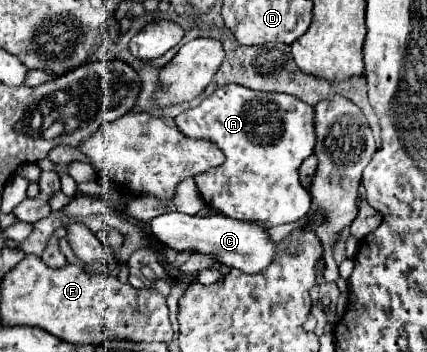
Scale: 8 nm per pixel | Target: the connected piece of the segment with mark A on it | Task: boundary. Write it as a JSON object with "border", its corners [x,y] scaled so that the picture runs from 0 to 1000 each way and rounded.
{"border":[[[529,239],[501,256],[496,273],[468,290],[468,301],[445,307],[412,330],[417,364],[445,386],[445,392],[482,392],[492,403],[506,403],[511,420],[529,438],[529,460],[511,477],[496,477],[478,494],[468,494],[459,511],[459,528],[496,591],[511,602],[539,614],[539,619],[567,619],[567,625],[604,625],[618,631],[618,642],[651,642],[670,631],[703,625],[726,597],[726,551],[707,528],[698,477],[703,466],[735,432],[735,307],[703,278],[689,278],[679,267],[651,267],[651,261],[604,261],[585,256],[557,239]]]}

